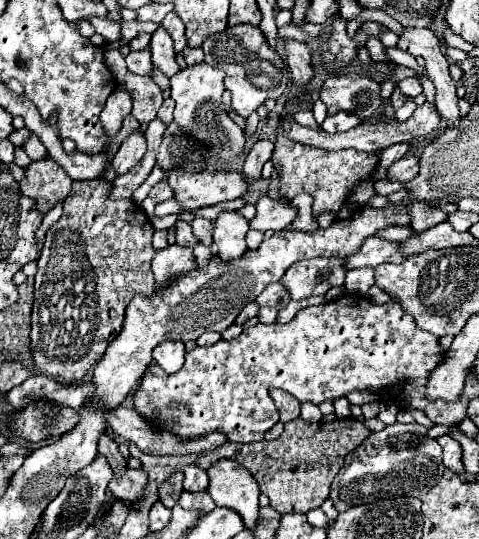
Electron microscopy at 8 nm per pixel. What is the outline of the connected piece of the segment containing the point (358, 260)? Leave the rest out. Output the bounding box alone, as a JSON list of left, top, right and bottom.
[345,236,405,270]

